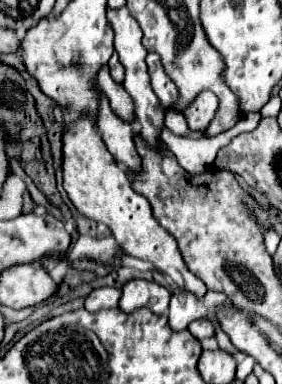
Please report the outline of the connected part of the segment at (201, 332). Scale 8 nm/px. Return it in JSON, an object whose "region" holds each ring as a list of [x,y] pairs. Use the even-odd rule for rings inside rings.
{"region":[[[197,319],[189,325],[189,331],[193,333],[193,337],[203,339],[203,337],[215,337],[215,327],[211,323],[211,319]]]}

